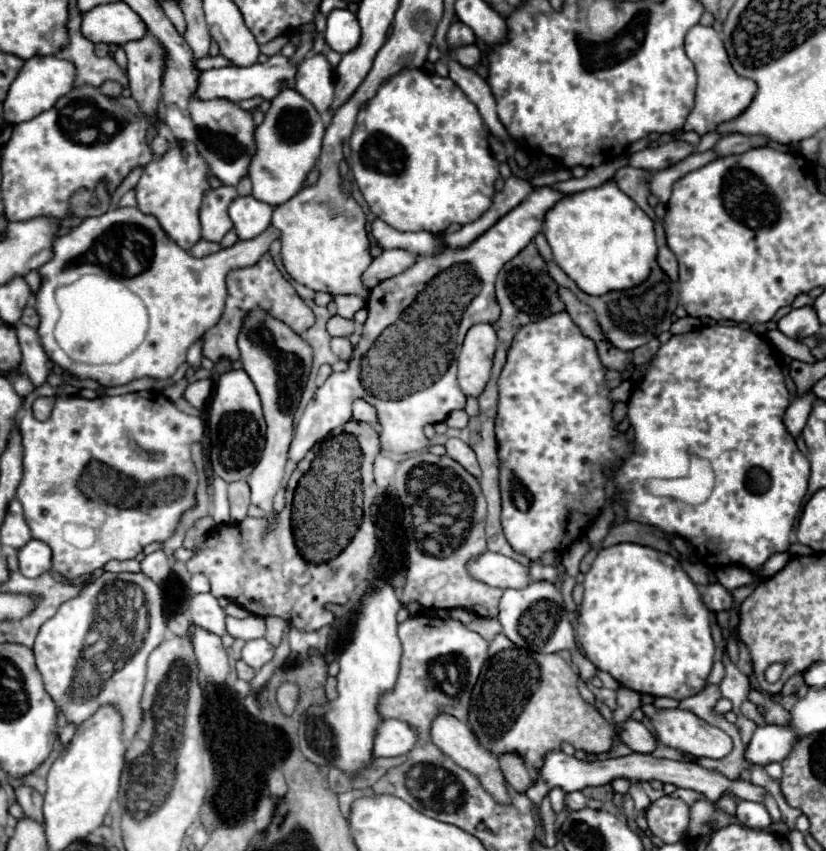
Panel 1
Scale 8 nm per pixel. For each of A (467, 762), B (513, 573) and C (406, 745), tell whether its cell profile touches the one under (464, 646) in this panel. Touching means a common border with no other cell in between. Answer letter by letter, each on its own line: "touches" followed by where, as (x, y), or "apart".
A: touches (444, 713)
B: apart
C: touches (407, 725)

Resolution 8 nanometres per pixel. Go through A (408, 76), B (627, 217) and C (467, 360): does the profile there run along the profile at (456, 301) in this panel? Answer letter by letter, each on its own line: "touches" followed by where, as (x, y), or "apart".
A: touches (406, 231)
B: touches (547, 210)
C: touches (460, 349)

